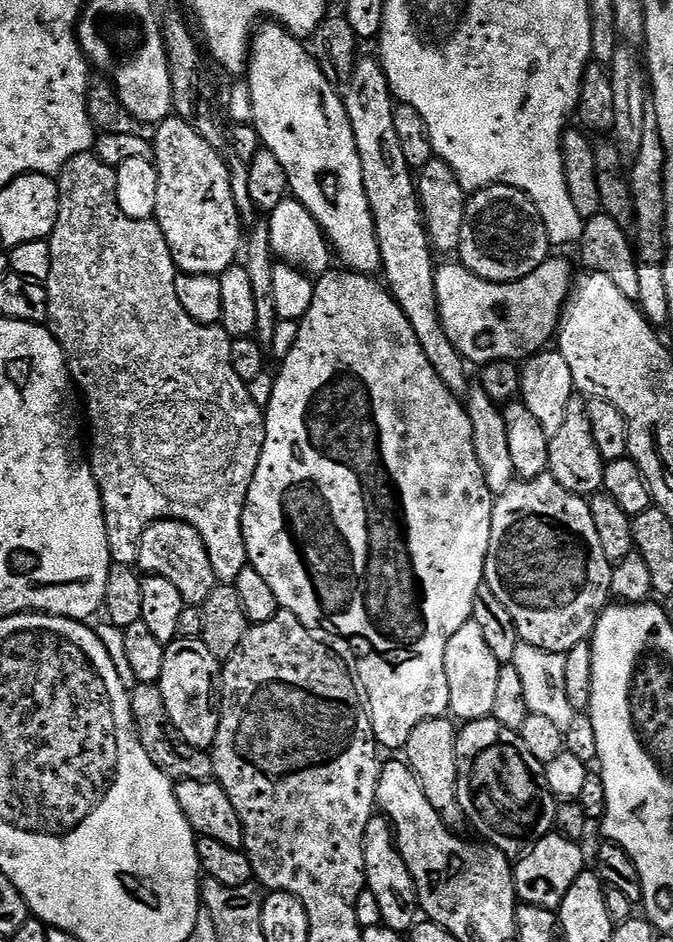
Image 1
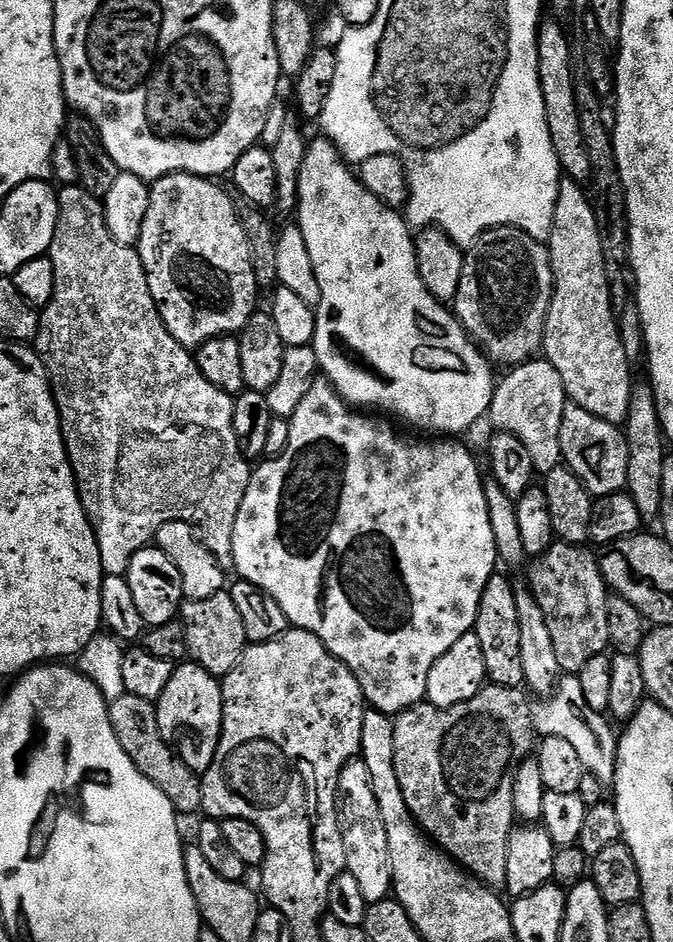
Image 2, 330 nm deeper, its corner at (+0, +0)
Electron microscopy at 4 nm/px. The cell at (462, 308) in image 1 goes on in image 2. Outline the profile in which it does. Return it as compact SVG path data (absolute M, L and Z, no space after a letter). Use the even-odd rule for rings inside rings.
M319 138L312 140L306 150L306 158L302 162L302 174L298 182L298 194L300 202L298 205L298 227L302 230L302 238L306 238L306 246L310 249L310 262L314 262L314 274L318 274L318 290L322 290L320 303L315 305L316 309L316 333L312 339L312 349L316 351L316 363L323 379L335 388L337 394L344 399L353 409L376 410L381 408L389 417L397 421L405 420L412 428L421 428L424 432L441 432L441 437L456 438L459 432L472 428L481 419L488 415L488 407L492 405L492 395L496 392L497 377L492 377L494 371L483 351L474 343L471 336L460 321L456 319L451 311L448 312L441 301L436 300L422 286L422 278L418 274L418 262L416 261L416 242L413 229L407 219L397 209L389 208L376 196L370 194L364 188L359 175L346 163L338 149L332 145L331 140Z

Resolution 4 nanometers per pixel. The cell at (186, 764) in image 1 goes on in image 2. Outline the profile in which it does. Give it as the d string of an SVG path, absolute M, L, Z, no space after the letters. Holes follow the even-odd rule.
M125 692L122 698L111 701L108 705L110 714L110 726L114 726L114 734L118 734L118 742L122 742L122 750L130 754L130 762L138 766L166 798L176 807L177 813L197 812L202 809L201 777L182 758L176 755L176 751L162 738L162 730L158 730L158 714L156 705L146 698L134 698L134 694Z

